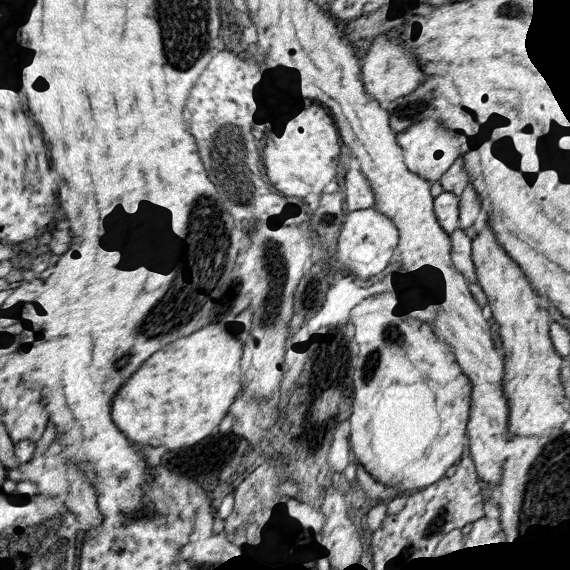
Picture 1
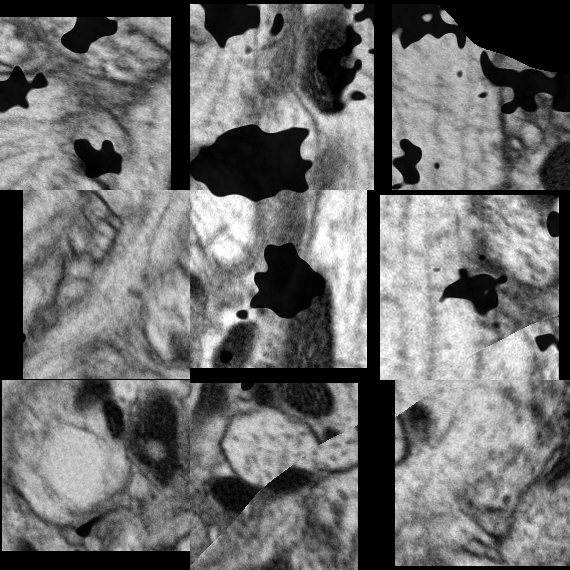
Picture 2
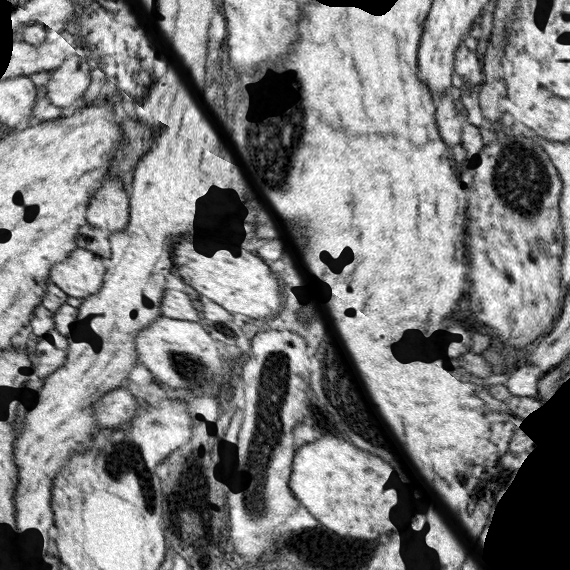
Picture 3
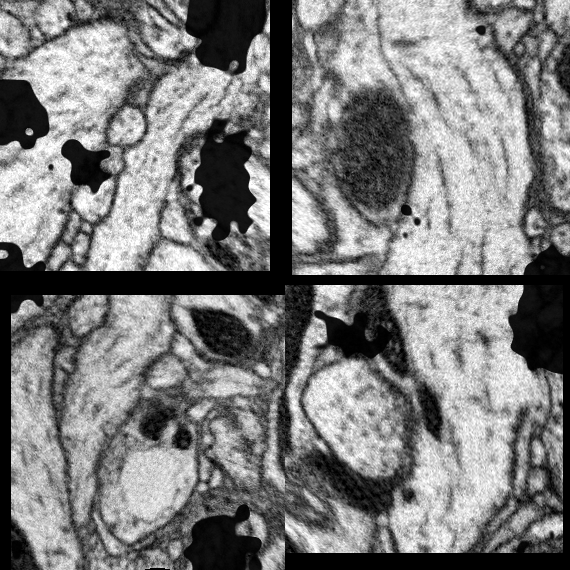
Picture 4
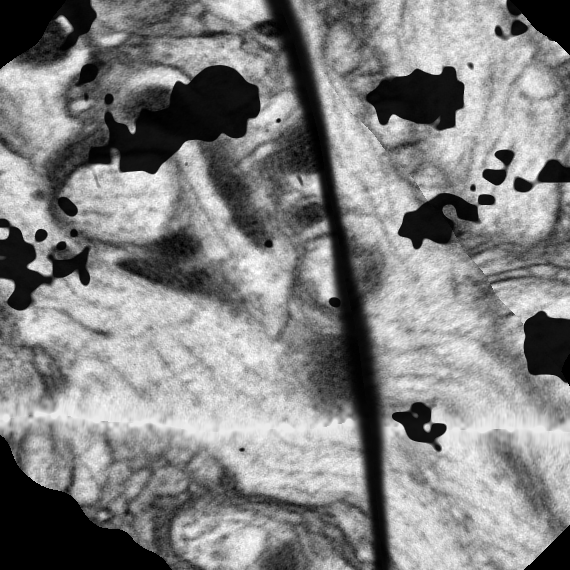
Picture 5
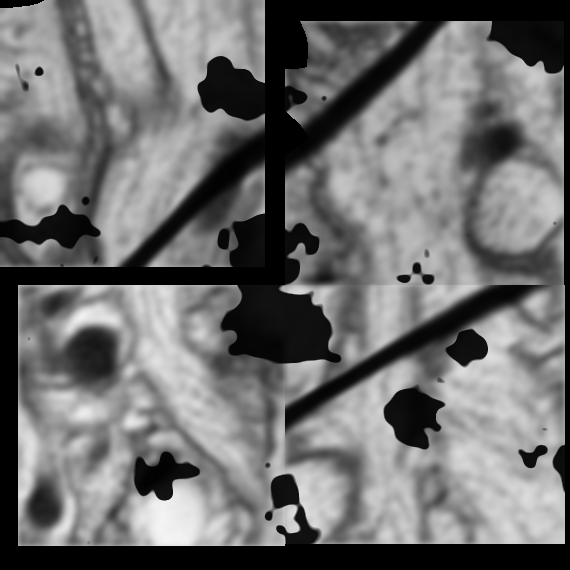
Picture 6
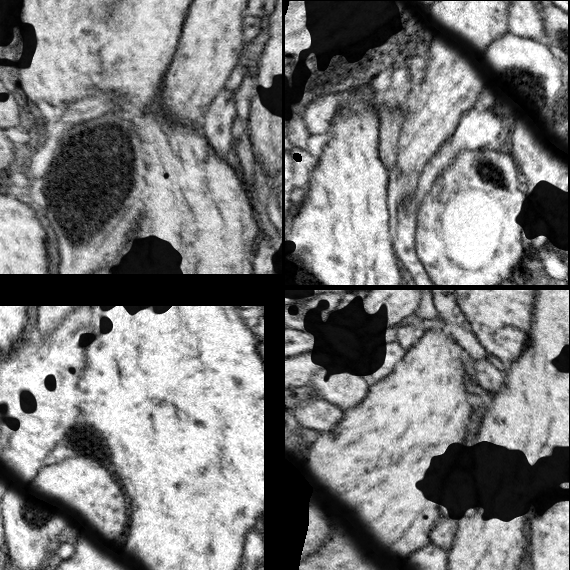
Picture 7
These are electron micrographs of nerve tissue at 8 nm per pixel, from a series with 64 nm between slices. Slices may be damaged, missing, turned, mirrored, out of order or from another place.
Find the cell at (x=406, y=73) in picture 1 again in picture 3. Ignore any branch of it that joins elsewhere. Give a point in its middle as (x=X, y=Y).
(x=113, y=209)

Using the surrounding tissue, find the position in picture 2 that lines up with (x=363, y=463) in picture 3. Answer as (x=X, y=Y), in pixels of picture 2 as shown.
(x=290, y=432)

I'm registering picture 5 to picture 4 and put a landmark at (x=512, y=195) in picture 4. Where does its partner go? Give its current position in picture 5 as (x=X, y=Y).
(x=247, y=460)

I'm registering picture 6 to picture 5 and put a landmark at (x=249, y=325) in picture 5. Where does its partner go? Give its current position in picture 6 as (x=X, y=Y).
(x=481, y=47)

